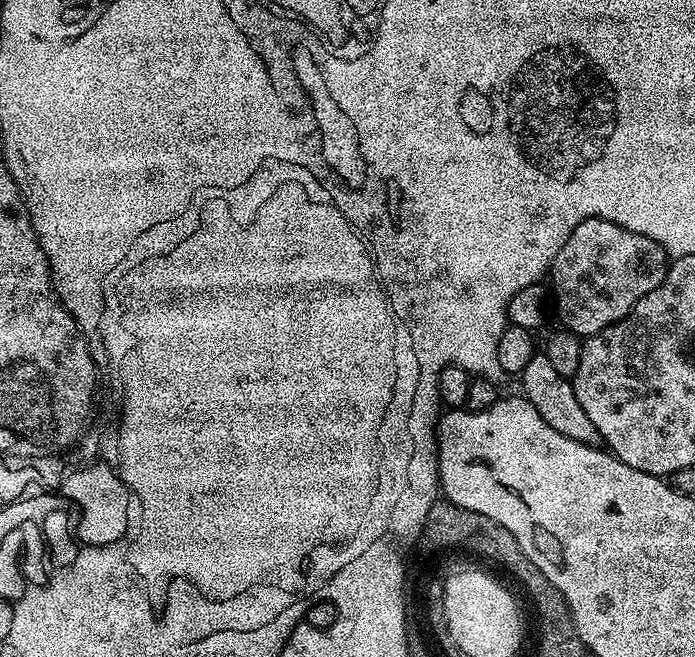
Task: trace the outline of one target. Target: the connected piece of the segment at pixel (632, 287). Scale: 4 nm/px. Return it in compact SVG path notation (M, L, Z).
M590 218L586 222L582 222L578 226L574 226L574 230L570 234L570 238L566 238L566 246L562 246L562 250L558 250L558 258L554 258L550 269L550 292L554 297L554 312L560 315L560 320L567 331L572 332L575 336L587 338L598 334L602 330L606 330L606 326L610 326L614 322L618 322L622 318L626 318L626 314L630 314L630 310L642 298L646 298L646 294L650 294L650 290L654 290L666 278L668 273L668 265L670 257L664 251L664 247L658 242L654 242L654 238L646 238L642 234L634 234L634 230L626 230L622 226L618 226L614 222L606 222L602 218Z

